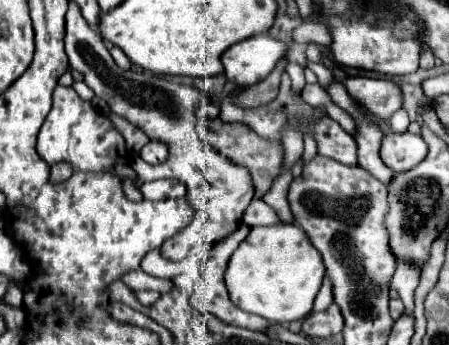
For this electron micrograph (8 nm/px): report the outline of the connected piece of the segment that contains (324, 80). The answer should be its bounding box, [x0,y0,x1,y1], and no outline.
[307,61,334,90]

